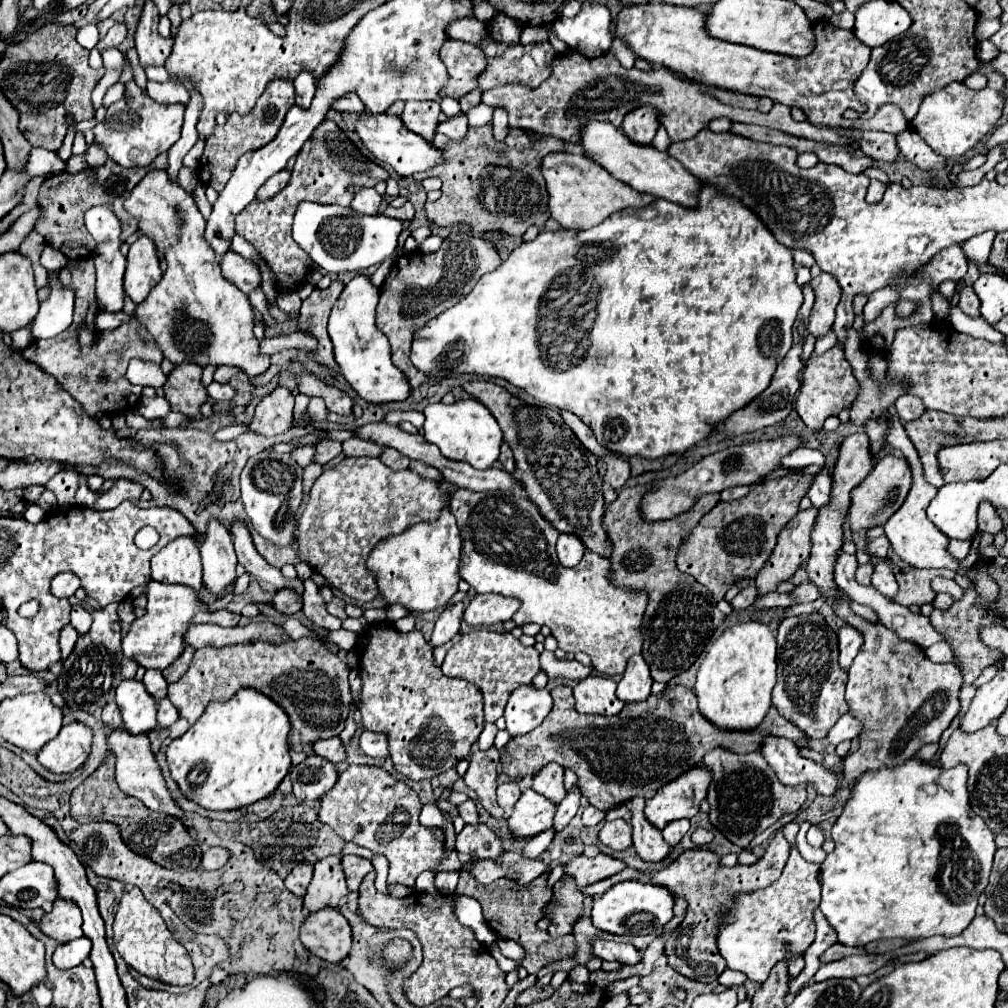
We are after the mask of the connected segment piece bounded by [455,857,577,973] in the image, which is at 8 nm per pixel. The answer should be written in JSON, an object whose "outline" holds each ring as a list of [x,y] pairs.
{"outline":[[[471,859],[463,865],[461,869],[461,879],[459,879],[459,885],[455,889],[457,895],[469,895],[469,897],[475,897],[481,907],[483,907],[483,915],[485,915],[485,921],[489,923],[489,927],[499,935],[499,937],[507,937],[507,939],[513,939],[517,941],[527,957],[523,959],[523,967],[529,971],[529,973],[537,973],[541,967],[545,967],[547,963],[555,961],[555,959],[563,959],[563,957],[569,957],[575,953],[577,949],[577,943],[573,939],[573,935],[563,935],[563,937],[557,937],[553,939],[547,931],[541,931],[537,929],[537,921],[543,917],[541,915],[541,907],[543,903],[547,903],[547,899],[551,899],[551,887],[547,885],[547,877],[551,873],[551,865],[547,867],[545,873],[541,873],[537,879],[533,879],[529,885],[521,885],[517,883],[515,879],[509,879],[509,877],[501,877],[499,881],[493,881],[489,885],[483,885],[479,883],[473,875],[471,875],[471,867],[475,867],[479,859]]]}

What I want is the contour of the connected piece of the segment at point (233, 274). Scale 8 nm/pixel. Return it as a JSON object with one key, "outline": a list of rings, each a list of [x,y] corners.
{"outline":[[[227,251],[227,255],[223,255],[221,269],[223,269],[223,277],[227,281],[231,281],[235,287],[239,287],[247,295],[261,287],[259,267],[253,261],[241,257],[235,251]]]}

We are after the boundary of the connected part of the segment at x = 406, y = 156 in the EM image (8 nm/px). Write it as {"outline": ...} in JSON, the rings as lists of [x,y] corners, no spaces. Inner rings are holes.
{"outline":[[[365,111],[359,121],[357,121],[357,133],[363,139],[365,147],[379,159],[389,163],[401,177],[409,177],[417,171],[427,171],[437,167],[439,163],[443,163],[445,159],[445,151],[435,147],[431,141],[427,141],[425,137],[405,129],[401,117],[397,115],[389,115],[389,113],[381,113],[381,115],[373,115],[369,111]]]}

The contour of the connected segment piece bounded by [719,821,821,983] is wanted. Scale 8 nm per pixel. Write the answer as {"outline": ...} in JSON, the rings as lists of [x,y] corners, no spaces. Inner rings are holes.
{"outline":[[[789,821],[783,825],[783,835],[791,843],[791,857],[781,873],[781,877],[759,891],[737,895],[735,907],[725,915],[719,931],[719,953],[727,961],[729,969],[745,973],[751,981],[763,983],[773,969],[773,965],[785,957],[783,943],[793,945],[795,953],[803,953],[815,939],[813,913],[819,907],[819,869],[821,865],[801,859],[795,837],[799,833],[799,823]],[[749,913],[757,913],[753,919]]]}

